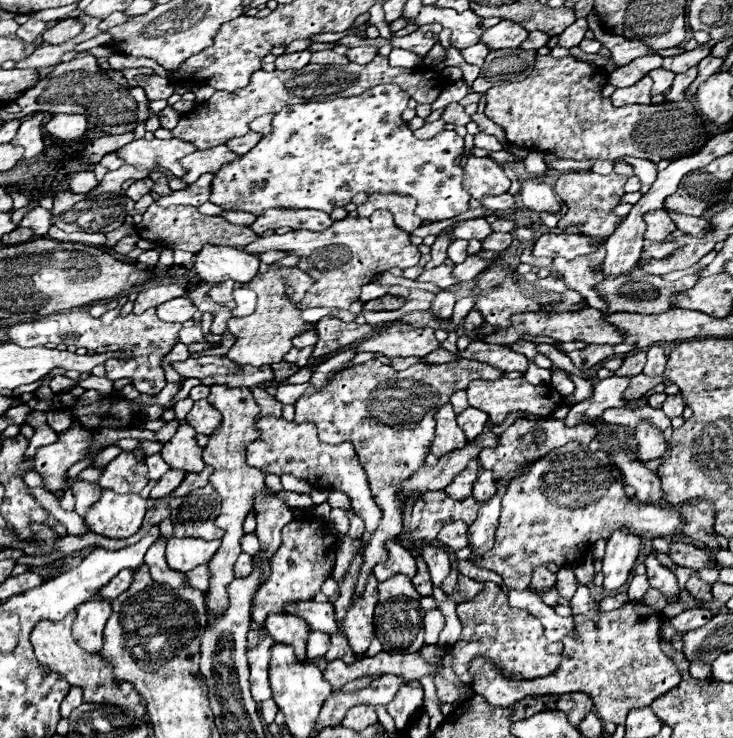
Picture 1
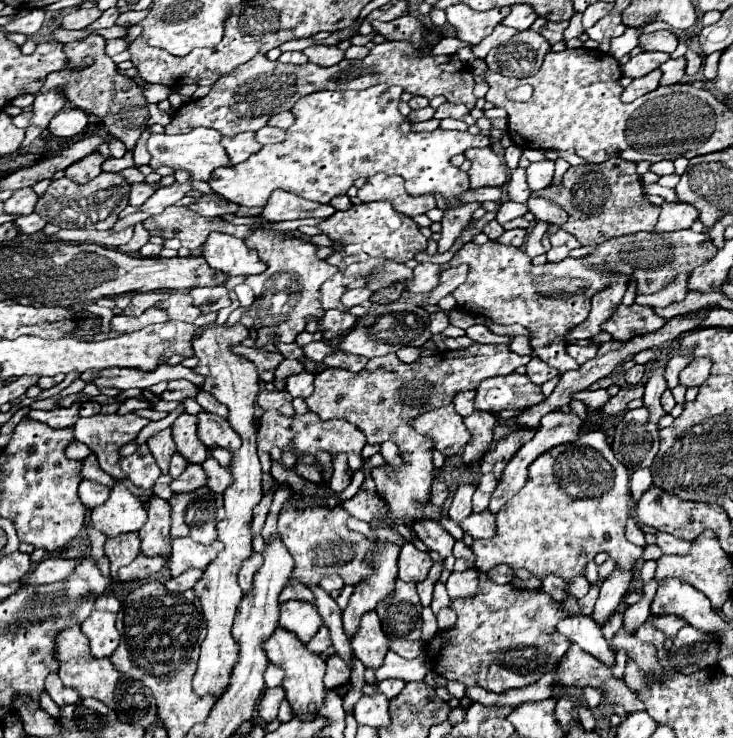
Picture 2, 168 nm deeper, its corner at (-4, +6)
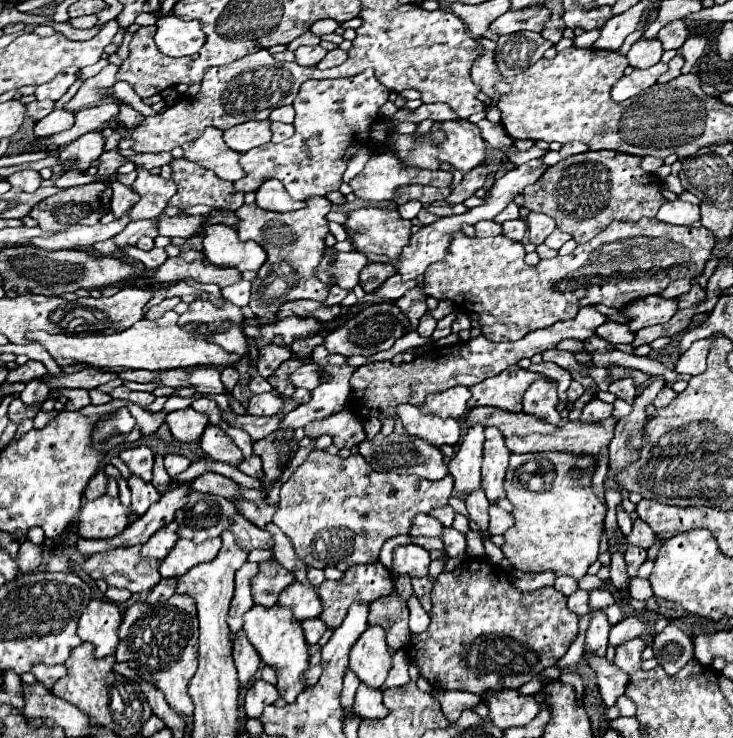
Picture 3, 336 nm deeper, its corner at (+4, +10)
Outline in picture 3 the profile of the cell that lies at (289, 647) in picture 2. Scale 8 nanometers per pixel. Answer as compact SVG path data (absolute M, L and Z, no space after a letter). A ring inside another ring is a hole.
M254 605L246 615L244 615L244 631L250 639L250 643L256 647L260 653L262 661L266 665L272 665L278 675L278 693L286 703L294 703L298 693L304 689L304 681L300 675L308 669L308 643L304 639L300 621L292 617L292 609L284 609L280 605L264 609L262 605Z

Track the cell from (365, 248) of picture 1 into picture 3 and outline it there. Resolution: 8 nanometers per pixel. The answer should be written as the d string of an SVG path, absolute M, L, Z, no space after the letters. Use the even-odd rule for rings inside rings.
M362 207L350 213L344 223L350 233L350 241L360 253L378 253L388 259L396 259L410 243L412 223L402 219L398 211L384 211L378 207Z

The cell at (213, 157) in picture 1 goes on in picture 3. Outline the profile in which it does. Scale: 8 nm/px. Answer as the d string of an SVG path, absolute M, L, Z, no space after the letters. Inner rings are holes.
M264 119L264 121L248 121L242 125L236 125L228 131L224 131L224 141L230 149L246 153L246 151L270 141L270 137L272 137L270 123L272 123L270 119Z

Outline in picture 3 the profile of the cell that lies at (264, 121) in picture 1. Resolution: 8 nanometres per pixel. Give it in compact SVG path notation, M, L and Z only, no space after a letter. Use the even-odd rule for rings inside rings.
M286 105L286 107L280 107L280 109L274 109L274 113L270 115L270 121L292 123L292 121L294 121L294 109L292 109L292 105Z

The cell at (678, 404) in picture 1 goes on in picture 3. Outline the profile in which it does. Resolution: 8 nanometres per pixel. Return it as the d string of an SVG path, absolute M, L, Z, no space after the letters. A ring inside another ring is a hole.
M698 339L690 345L690 349L678 359L676 371L688 375L700 375L706 369L706 357L712 347L712 339Z

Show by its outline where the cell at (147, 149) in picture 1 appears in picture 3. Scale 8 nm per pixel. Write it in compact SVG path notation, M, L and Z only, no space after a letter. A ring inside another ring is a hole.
M208 127L200 139L196 139L194 143L182 145L184 159L194 161L194 163L214 171L220 179L238 181L240 177L244 177L244 169L238 163L242 153L228 149L222 135L224 135L222 129Z

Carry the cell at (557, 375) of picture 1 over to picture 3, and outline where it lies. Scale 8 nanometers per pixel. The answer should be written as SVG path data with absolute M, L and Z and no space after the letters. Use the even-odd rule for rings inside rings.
M644 217L640 221L612 221L598 237L578 245L570 255L556 255L552 259L540 261L536 267L524 263L524 245L510 237L468 237L464 233L454 233L446 249L446 257L424 271L426 293L436 299L450 299L458 309L480 315L480 331L490 341L518 341L530 331L544 329L556 321L566 321L576 317L578 309L584 305L608 305L614 309L624 309L628 301L636 297L658 295L672 281L688 277L696 279L702 275L706 263L712 259L716 237L706 227L680 227L668 225L658 219Z

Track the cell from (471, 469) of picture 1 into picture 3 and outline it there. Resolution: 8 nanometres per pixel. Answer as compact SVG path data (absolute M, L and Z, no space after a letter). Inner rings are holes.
M448 505L444 509L434 509L430 515L436 517L444 527L450 527L452 525L452 519L454 519L454 509Z

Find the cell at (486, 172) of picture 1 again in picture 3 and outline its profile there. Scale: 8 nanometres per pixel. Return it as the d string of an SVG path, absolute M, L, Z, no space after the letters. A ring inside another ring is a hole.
M456 119L440 123L438 129L446 135L446 141L436 143L440 161L454 165L460 173L468 173L486 161L486 141L474 123Z

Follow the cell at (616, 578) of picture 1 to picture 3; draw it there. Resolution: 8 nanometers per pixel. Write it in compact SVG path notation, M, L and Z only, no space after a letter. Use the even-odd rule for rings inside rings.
M600 609L592 611L592 621L586 633L586 649L590 649L590 653L596 653L600 657L606 655L608 649L608 619L604 617L604 613Z

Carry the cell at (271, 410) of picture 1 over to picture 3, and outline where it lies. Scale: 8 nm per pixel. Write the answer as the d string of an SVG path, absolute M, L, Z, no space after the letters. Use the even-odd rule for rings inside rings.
M262 393L262 395L252 395L246 413L248 415L276 415L282 409L282 401L276 397L276 393Z

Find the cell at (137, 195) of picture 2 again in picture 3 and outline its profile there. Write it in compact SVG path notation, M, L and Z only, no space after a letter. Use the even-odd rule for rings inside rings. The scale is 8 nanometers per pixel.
M114 181L112 183L112 189L114 189L114 195L112 195L112 213L114 213L114 219L120 219L122 215L126 215L126 211L130 211L136 203L138 203L138 193L130 191L126 185L122 185L120 181Z

